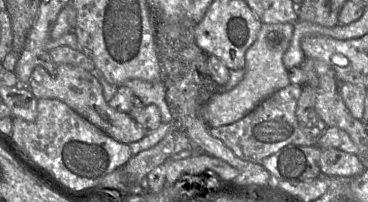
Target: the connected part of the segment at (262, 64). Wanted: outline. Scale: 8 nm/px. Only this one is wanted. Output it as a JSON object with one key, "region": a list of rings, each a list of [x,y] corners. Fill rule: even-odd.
{"region":[[[263,23],[254,43],[245,53],[245,75],[227,92],[215,93],[202,107],[202,118],[209,127],[232,124],[248,113],[274,92],[290,84],[283,55],[289,48],[293,35],[293,23]]]}

